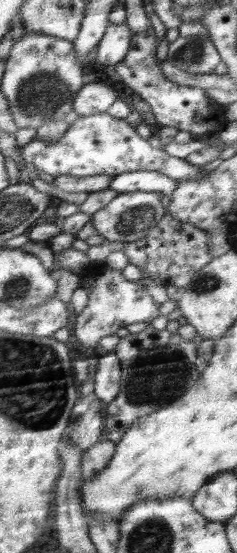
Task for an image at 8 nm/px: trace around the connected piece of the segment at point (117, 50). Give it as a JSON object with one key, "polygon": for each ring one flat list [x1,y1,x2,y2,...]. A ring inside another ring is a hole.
{"polygon":[[127,21,122,24,112,24,98,47,98,61,114,66,122,63,128,57,130,39,132,32]]}

